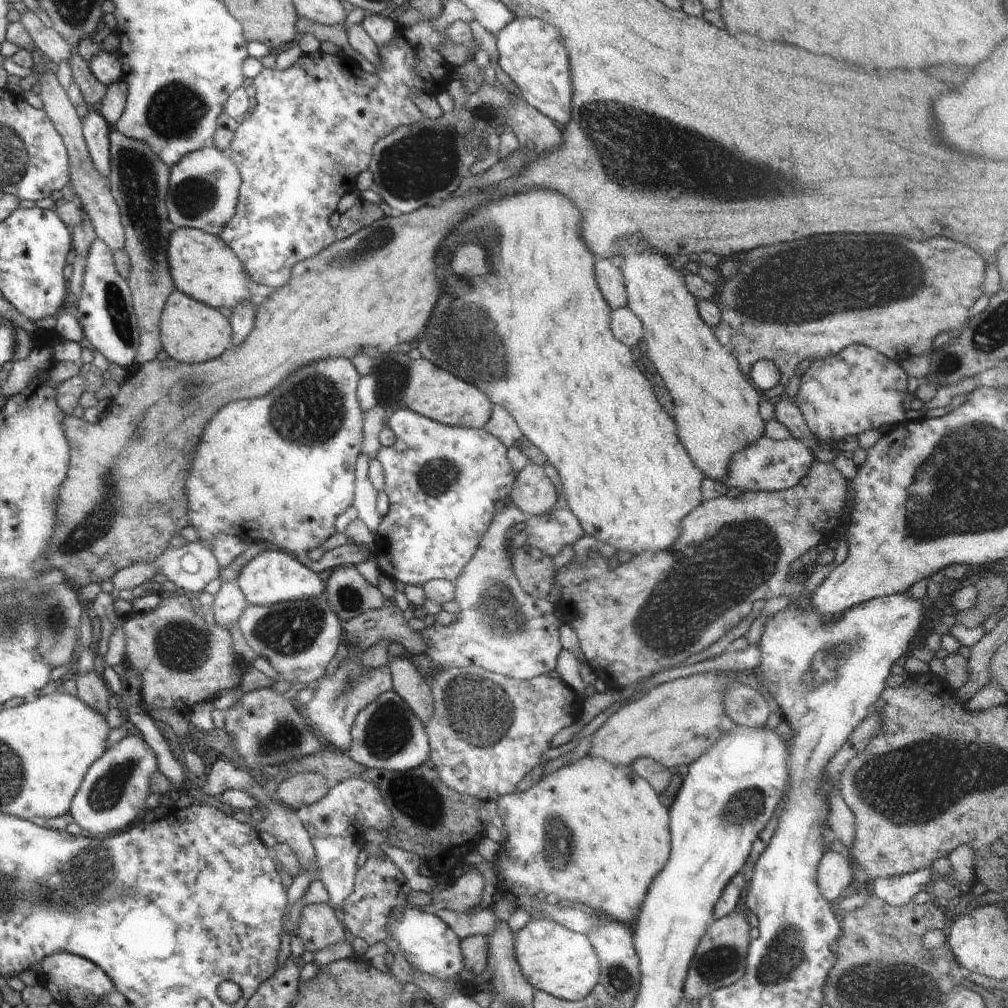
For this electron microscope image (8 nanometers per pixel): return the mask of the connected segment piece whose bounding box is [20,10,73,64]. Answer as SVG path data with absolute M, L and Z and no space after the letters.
M30 10L22 13L20 22L24 25L26 32L30 33L46 61L52 60L54 64L62 64L62 62L69 64L73 55L73 44L70 41L60 36L52 27L45 26L38 15Z

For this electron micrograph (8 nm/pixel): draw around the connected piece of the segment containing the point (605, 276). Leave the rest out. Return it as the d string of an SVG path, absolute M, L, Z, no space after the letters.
M598 258L596 262L598 286L610 308L619 309L628 304L627 290L623 286L623 274L611 258Z

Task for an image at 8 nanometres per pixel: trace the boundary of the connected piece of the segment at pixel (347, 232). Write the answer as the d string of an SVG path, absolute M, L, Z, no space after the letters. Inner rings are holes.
M362 198L357 199L350 209L340 214L338 227L335 228L335 240L348 238L357 230L376 222L382 216L384 216L382 209L377 204Z

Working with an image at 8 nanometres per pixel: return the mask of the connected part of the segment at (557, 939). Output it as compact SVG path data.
M534 916L518 932L515 954L523 977L538 991L567 1001L582 1000L599 982L599 960L584 933Z

